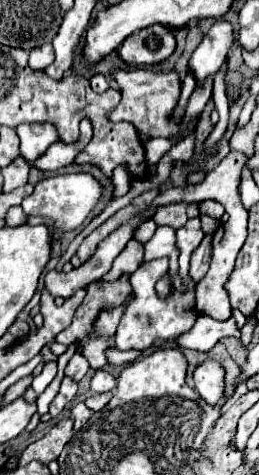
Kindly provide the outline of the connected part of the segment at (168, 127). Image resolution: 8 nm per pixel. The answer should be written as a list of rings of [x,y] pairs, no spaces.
[[[118,69],[114,71],[114,81],[120,89],[120,105],[116,105],[110,115],[108,115],[108,121],[112,123],[120,123],[120,121],[128,121],[136,127],[136,131],[142,135],[142,137],[164,137],[164,139],[184,139],[188,133],[192,133],[196,129],[196,123],[198,121],[190,121],[186,131],[182,131],[182,123],[184,123],[184,117],[182,119],[174,119],[172,113],[174,113],[174,107],[178,105],[178,99],[180,99],[180,75],[176,71],[148,71],[148,69]]]

